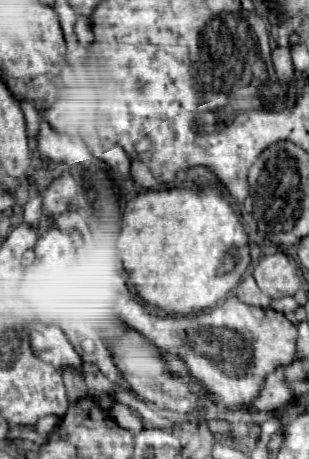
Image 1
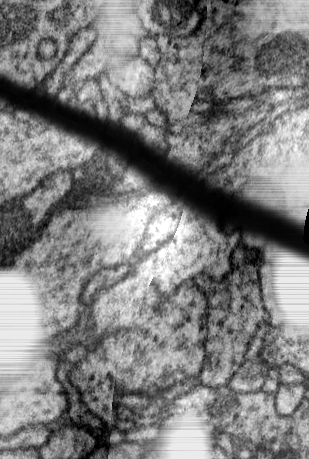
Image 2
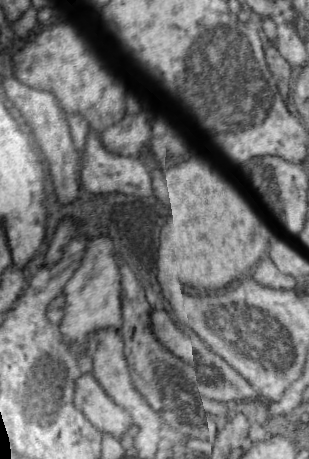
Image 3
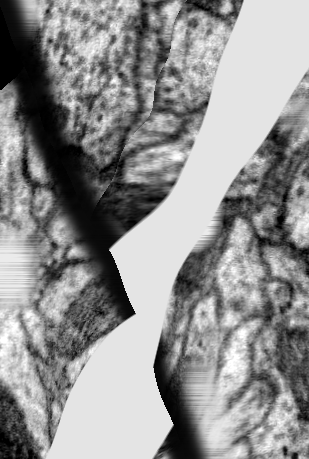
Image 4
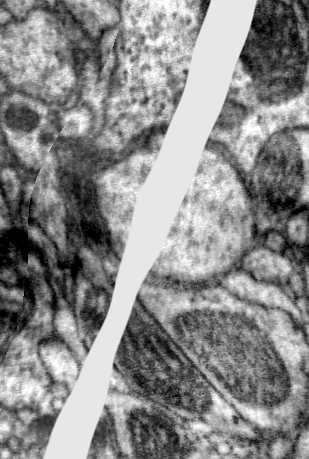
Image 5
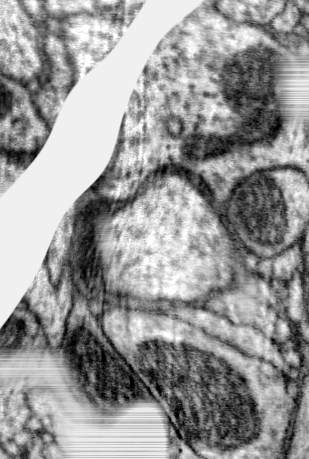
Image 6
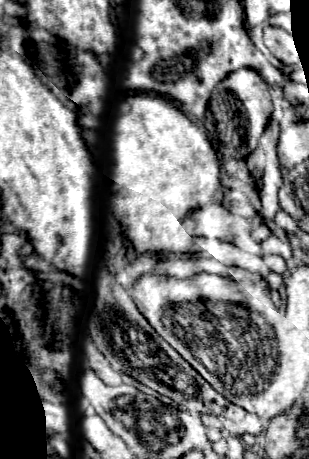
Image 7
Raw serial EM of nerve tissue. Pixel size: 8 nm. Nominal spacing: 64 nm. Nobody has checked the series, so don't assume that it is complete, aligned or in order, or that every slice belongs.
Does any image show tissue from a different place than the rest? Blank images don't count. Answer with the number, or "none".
2

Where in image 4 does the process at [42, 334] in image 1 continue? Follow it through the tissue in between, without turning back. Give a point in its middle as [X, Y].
[228, 428]

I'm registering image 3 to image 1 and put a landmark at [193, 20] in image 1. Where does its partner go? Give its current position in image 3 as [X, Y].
[177, 43]

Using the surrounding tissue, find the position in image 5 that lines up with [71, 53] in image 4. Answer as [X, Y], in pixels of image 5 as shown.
[168, 36]

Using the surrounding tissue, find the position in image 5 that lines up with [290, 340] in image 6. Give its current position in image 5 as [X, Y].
[302, 289]

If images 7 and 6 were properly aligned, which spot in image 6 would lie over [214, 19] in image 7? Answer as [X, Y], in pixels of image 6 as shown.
[273, 111]

